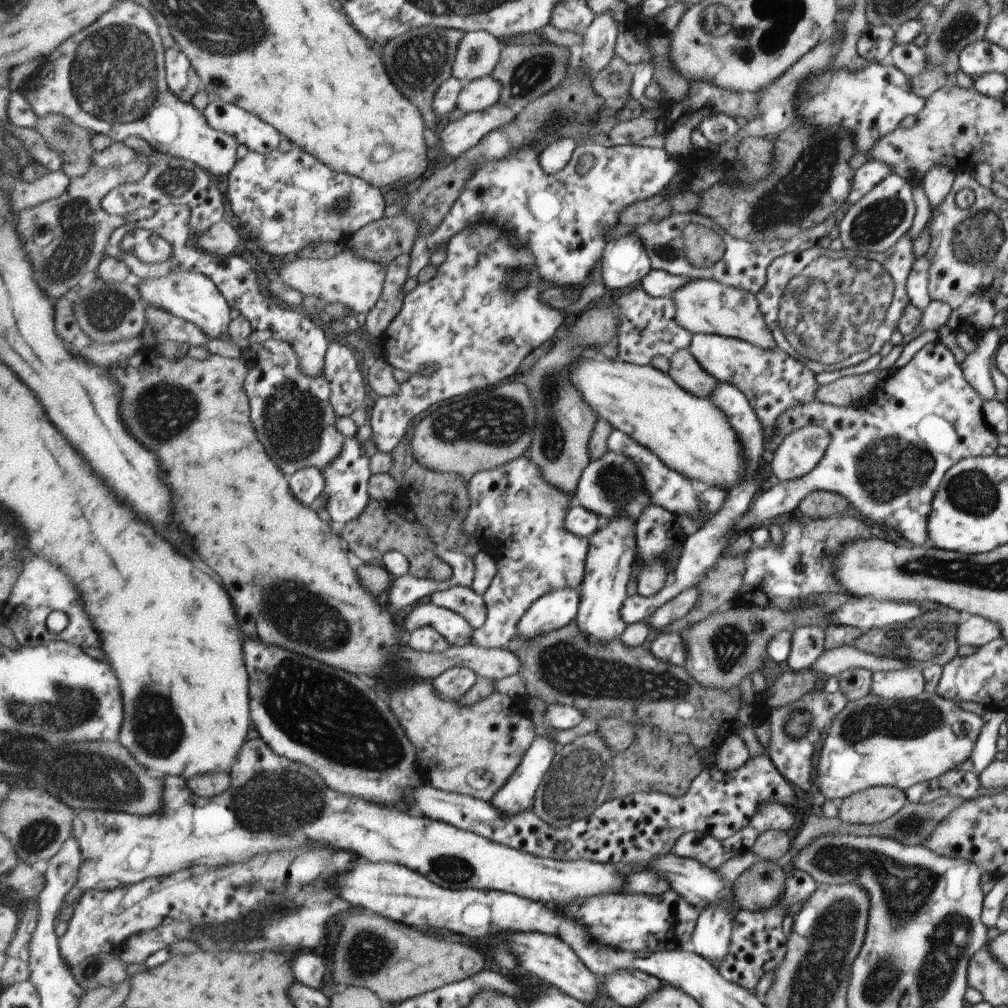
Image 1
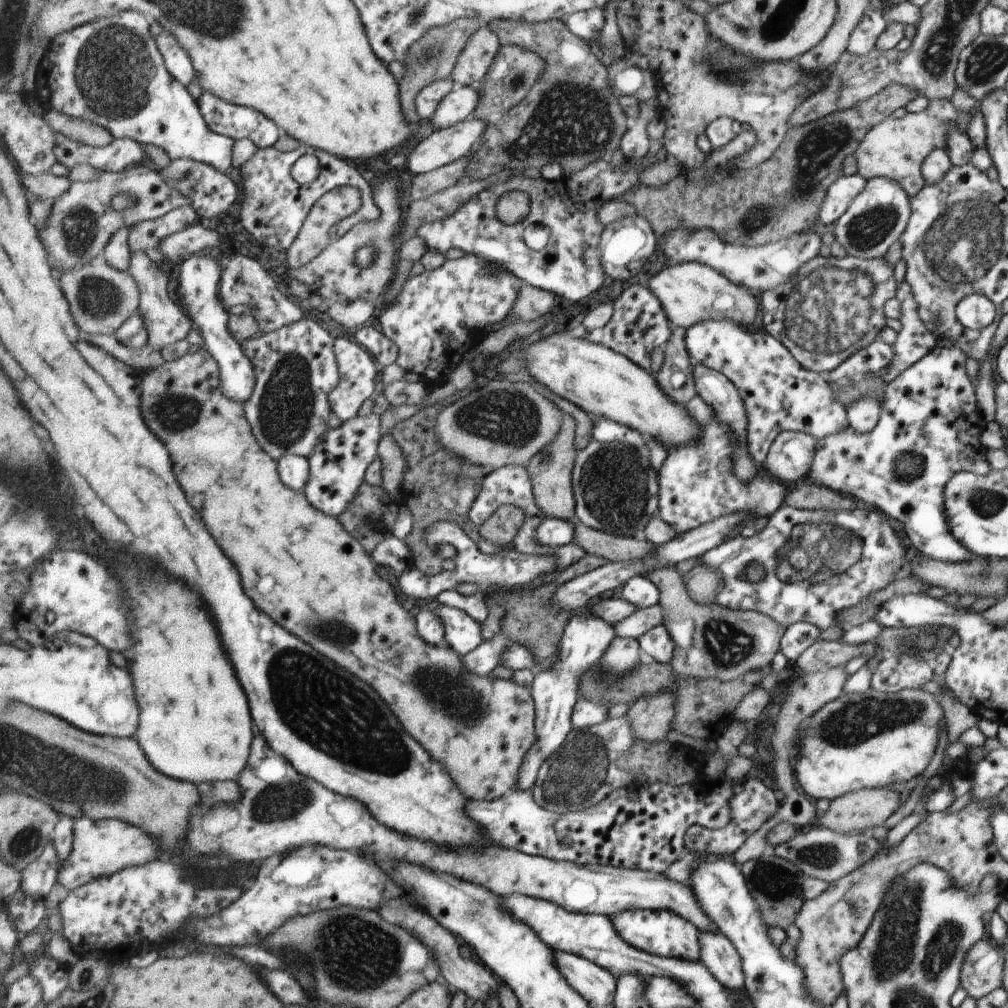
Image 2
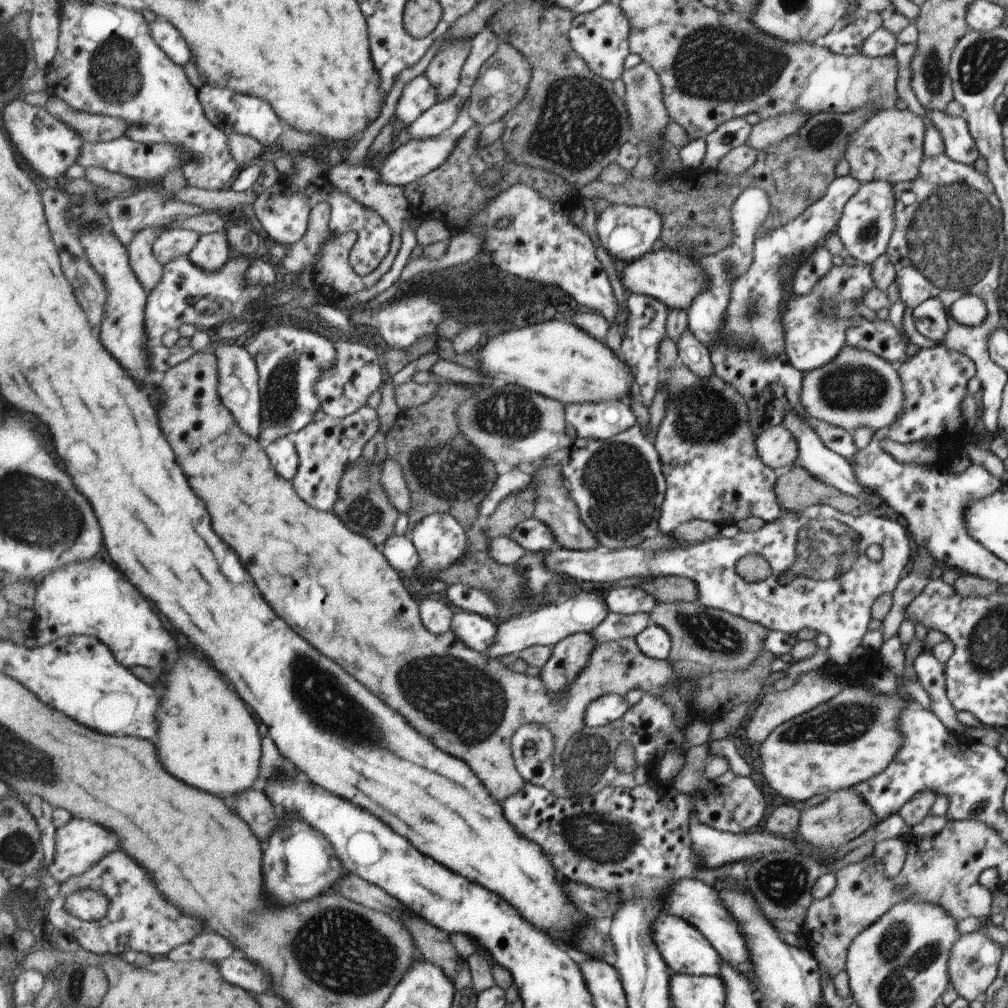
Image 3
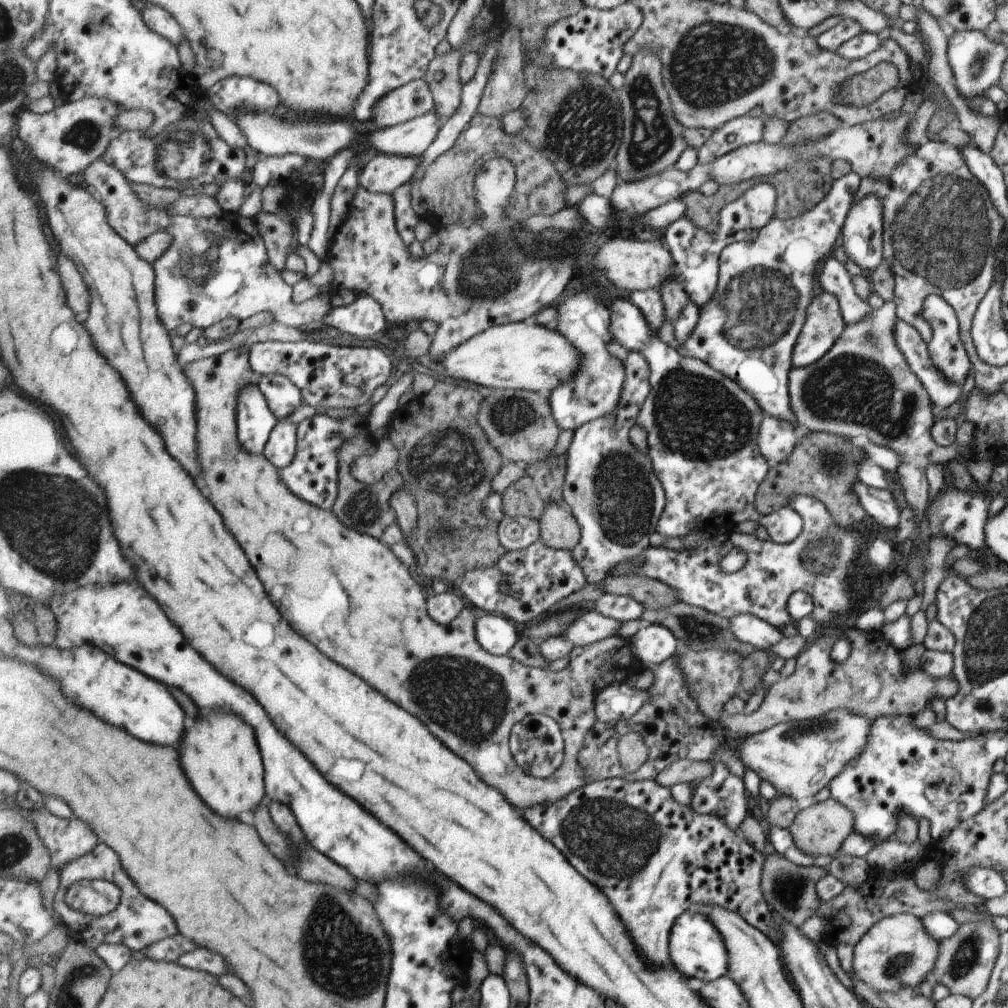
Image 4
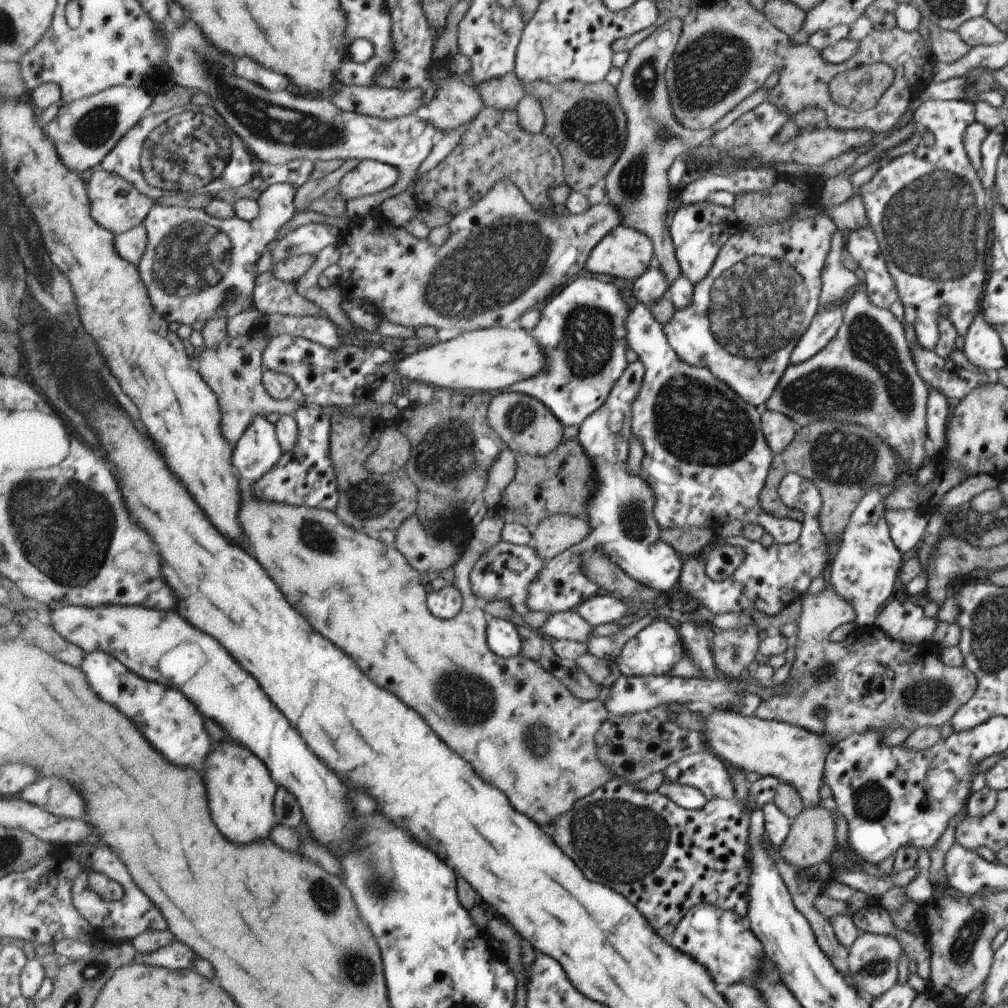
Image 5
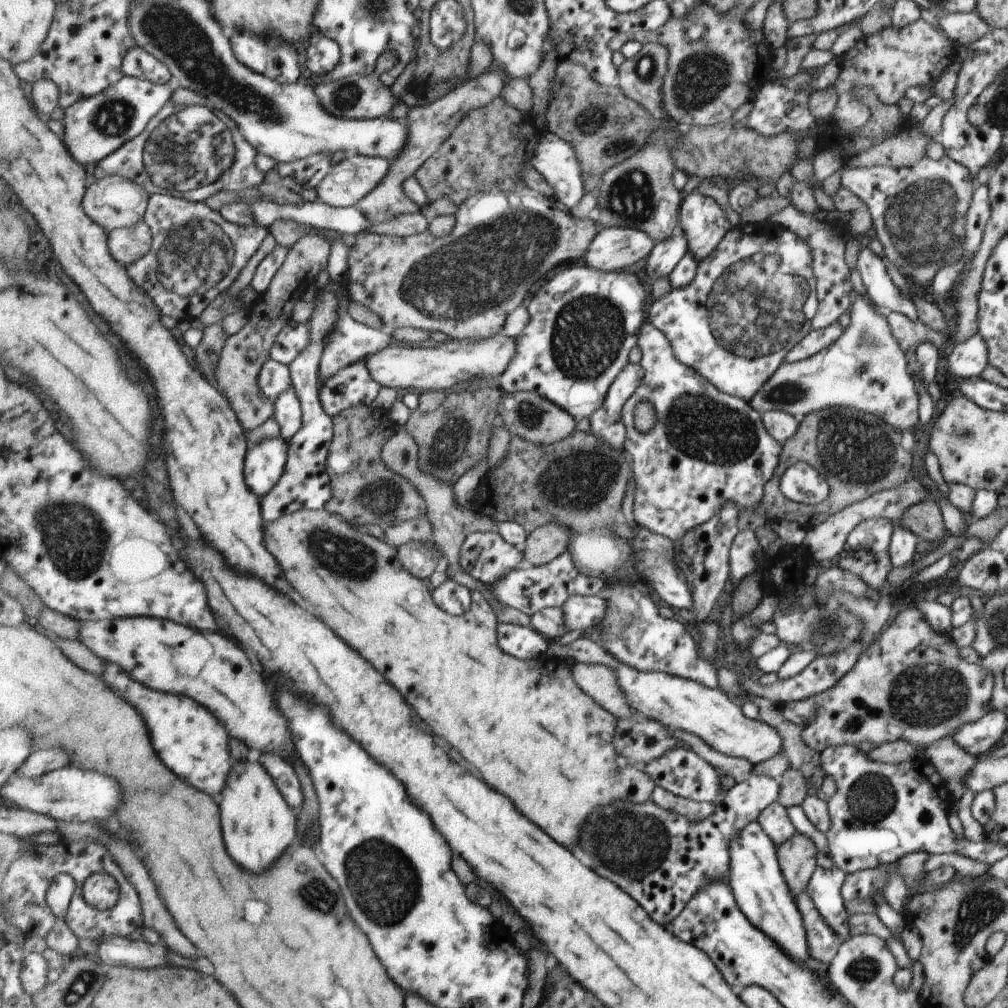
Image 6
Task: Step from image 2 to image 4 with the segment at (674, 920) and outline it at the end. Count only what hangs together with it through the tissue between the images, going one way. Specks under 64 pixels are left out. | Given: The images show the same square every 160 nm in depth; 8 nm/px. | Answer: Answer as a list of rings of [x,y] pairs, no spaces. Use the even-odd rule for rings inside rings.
[[[693,910],[685,911],[672,924],[669,940],[669,960],[685,972],[685,976],[697,978],[697,980],[715,980],[725,974],[727,966],[727,948],[717,928],[707,917]]]

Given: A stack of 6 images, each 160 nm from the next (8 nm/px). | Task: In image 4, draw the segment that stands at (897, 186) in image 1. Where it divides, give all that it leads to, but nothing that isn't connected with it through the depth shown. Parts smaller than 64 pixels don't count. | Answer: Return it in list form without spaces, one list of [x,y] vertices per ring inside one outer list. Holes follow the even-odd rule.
[[[867,193],[858,203],[852,203],[844,219],[841,246],[847,259],[861,269],[875,270],[883,260],[883,205],[880,197]]]

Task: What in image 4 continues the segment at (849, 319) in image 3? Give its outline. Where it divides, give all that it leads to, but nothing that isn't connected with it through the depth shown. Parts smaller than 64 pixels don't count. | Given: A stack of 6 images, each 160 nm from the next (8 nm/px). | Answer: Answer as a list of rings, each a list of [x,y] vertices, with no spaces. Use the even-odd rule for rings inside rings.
[[[823,290],[817,293],[792,351],[793,368],[806,367],[821,358],[839,338],[844,325],[835,296]]]

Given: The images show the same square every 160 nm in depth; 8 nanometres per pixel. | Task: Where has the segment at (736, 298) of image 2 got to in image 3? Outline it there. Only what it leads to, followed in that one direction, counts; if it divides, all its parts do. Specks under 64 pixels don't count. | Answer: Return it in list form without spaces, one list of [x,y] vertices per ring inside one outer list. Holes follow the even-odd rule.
[[[653,248],[639,260],[618,265],[619,280],[632,293],[648,295],[661,302],[665,308],[687,311],[693,300],[706,288],[705,272],[697,264],[693,264],[687,255],[673,249]]]

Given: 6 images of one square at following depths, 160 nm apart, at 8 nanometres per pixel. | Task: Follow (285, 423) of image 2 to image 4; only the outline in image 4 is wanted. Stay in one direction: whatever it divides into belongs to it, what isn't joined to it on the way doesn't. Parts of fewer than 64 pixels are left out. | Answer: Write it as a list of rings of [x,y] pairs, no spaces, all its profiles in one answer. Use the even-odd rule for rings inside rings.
[[[269,373],[260,377],[258,385],[278,422],[288,420],[286,417],[293,414],[293,410],[305,405],[301,389],[287,375]]]

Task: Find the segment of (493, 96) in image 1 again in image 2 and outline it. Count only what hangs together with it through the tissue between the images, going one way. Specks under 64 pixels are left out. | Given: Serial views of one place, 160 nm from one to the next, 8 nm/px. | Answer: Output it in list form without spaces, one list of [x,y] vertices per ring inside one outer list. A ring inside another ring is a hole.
[[[458,85],[441,102],[431,118],[434,130],[446,129],[472,117],[479,106],[481,95],[476,86]]]

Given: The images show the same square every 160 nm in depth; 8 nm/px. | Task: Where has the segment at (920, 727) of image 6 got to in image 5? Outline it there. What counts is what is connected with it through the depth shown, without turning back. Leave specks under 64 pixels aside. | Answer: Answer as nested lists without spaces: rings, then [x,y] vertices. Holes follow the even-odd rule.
[[[826,582],[822,591],[815,597],[803,597],[801,600],[801,612],[798,617],[798,631],[794,634],[793,652],[794,661],[789,669],[786,682],[788,687],[784,691],[772,694],[768,699],[761,699],[752,716],[761,720],[781,721],[801,728],[807,732],[814,732],[822,739],[837,742],[849,735],[860,734],[863,731],[877,731],[879,736],[885,736],[896,728],[913,730],[924,726],[934,726],[938,729],[945,722],[951,720],[963,704],[975,694],[976,677],[965,667],[949,667],[937,656],[921,650],[919,646],[907,646],[907,644],[893,640],[880,628],[875,626],[861,626],[860,634],[857,630],[851,631],[843,640],[833,642],[829,640],[829,634],[837,626],[854,622],[853,608],[840,599]],[[915,658],[917,660],[915,664]],[[818,669],[826,669],[826,676],[816,677],[813,672]],[[823,708],[822,719],[817,717],[815,710]]]

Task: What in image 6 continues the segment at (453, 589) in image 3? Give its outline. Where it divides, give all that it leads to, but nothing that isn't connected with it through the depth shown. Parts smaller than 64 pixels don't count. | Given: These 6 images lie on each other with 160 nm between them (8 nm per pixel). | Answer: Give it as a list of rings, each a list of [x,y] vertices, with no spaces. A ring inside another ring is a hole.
[[[498,531],[476,532],[470,534],[463,543],[460,552],[460,565],[463,571],[471,573],[472,577],[477,579],[480,584],[488,587],[489,585],[495,585],[498,580],[501,580],[515,569],[525,566],[526,556],[524,551],[508,543]]]

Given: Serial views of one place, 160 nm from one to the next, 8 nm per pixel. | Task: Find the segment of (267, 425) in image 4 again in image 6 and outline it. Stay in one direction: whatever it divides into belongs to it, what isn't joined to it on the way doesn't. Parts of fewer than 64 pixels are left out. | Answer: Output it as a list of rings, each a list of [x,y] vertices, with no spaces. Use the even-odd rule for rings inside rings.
[[[277,437],[250,444],[244,473],[249,488],[260,498],[280,482],[288,463],[288,443],[283,437]]]

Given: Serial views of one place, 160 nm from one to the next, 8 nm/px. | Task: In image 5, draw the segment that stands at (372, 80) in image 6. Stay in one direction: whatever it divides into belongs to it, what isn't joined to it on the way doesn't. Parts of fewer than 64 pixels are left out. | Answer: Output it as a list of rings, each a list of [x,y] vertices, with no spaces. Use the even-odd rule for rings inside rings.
[[[341,85],[331,100],[344,111],[362,115],[394,119],[413,114],[424,106],[426,88],[404,89],[371,85]]]

